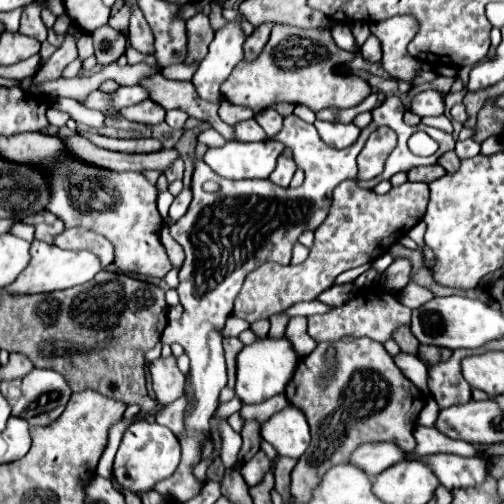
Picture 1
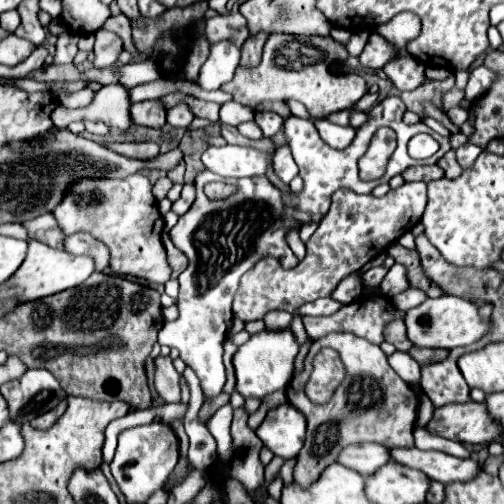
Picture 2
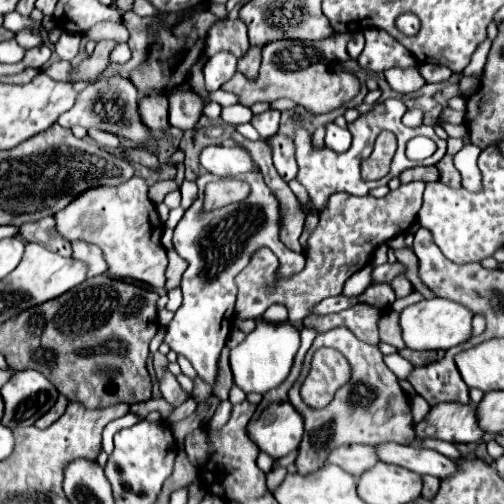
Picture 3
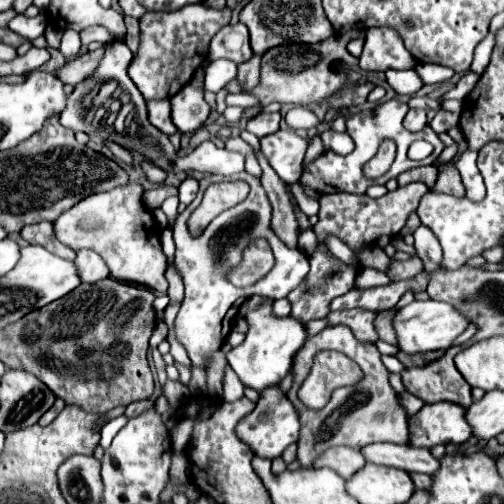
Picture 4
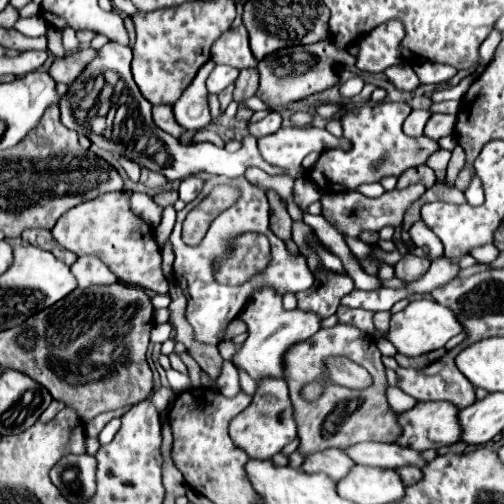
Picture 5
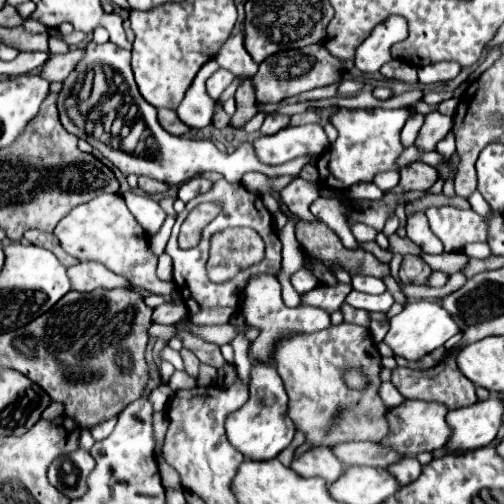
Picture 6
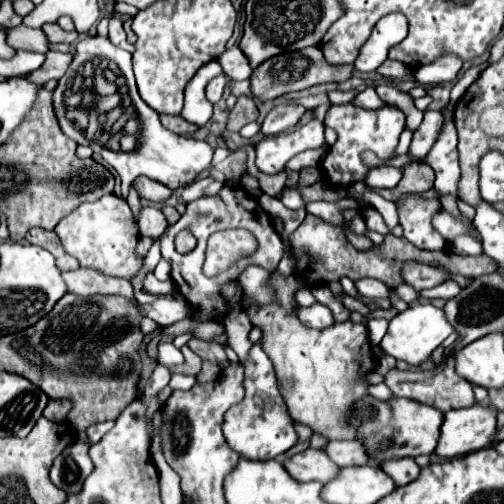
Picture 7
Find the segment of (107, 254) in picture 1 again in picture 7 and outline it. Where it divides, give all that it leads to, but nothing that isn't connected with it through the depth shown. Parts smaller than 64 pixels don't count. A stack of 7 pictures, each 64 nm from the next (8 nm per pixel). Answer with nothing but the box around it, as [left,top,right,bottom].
[64,268,138,304]

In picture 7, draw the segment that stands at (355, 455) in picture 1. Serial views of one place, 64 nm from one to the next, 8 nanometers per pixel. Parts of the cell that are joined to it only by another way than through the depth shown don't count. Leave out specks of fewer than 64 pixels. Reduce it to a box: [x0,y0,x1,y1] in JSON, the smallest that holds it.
[284,448,340,484]

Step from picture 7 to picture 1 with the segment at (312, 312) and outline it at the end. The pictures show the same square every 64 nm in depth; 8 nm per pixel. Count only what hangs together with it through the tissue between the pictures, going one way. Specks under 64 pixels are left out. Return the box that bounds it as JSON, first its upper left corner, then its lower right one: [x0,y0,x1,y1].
[236,338,298,404]

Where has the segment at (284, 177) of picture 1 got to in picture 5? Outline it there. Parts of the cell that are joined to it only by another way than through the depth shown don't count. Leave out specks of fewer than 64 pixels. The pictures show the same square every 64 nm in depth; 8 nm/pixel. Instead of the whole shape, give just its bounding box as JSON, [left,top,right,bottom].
[258,126,342,178]

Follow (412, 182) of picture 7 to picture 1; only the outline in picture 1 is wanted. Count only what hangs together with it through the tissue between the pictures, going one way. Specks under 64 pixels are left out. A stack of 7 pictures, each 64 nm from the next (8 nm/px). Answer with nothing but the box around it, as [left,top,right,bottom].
[408,164,446,184]

